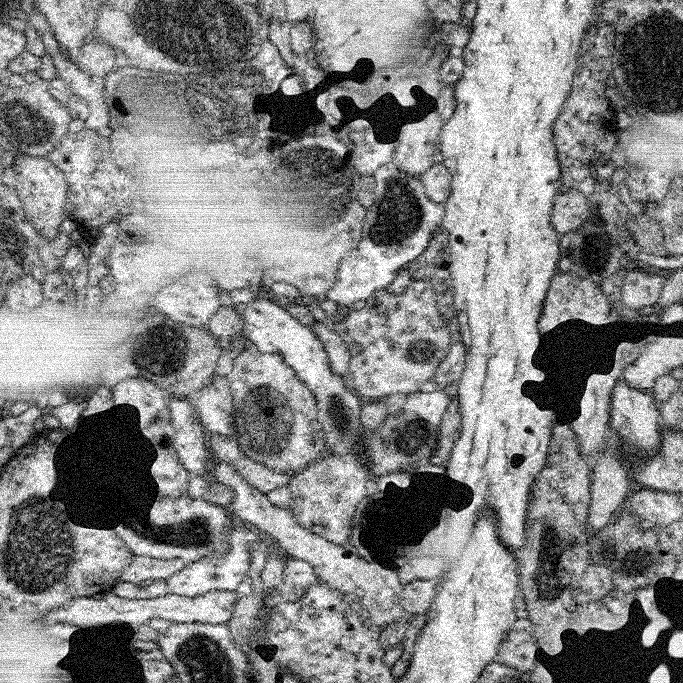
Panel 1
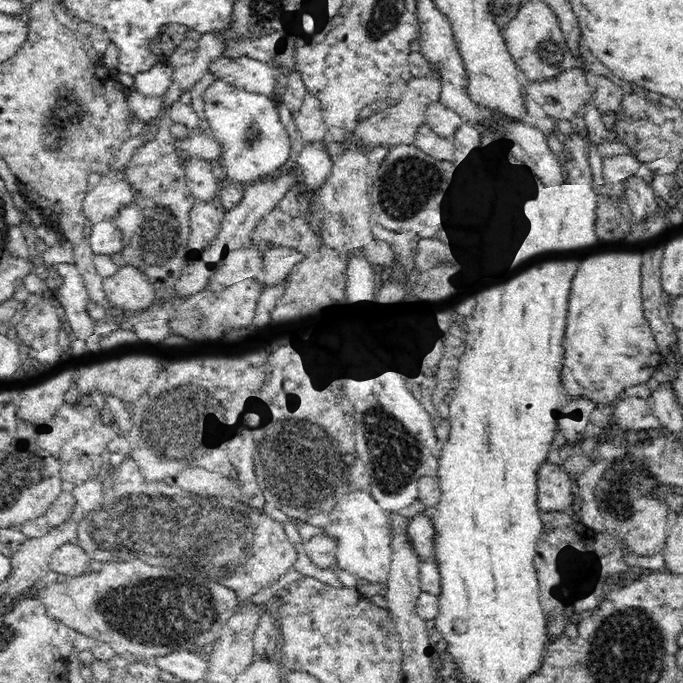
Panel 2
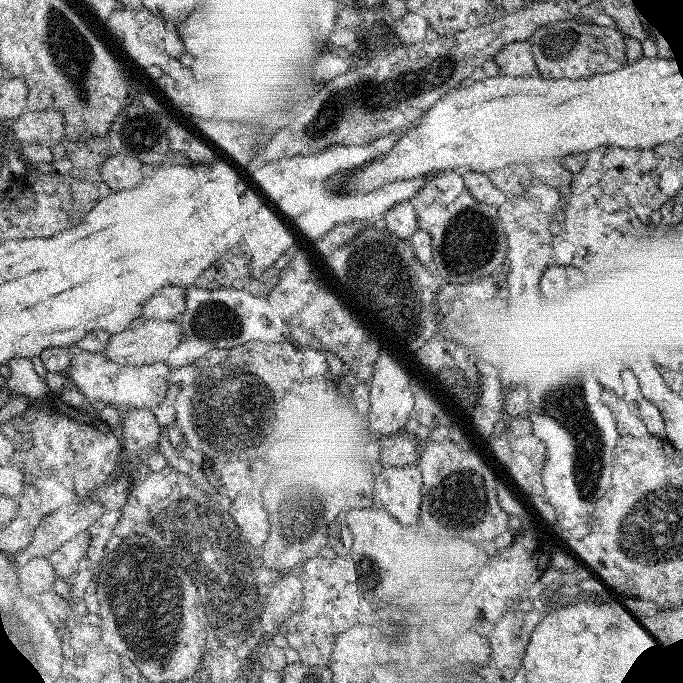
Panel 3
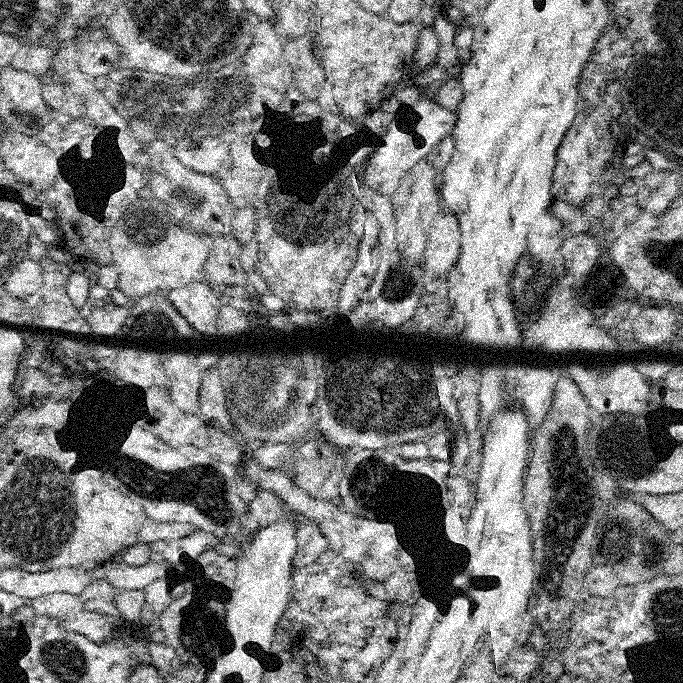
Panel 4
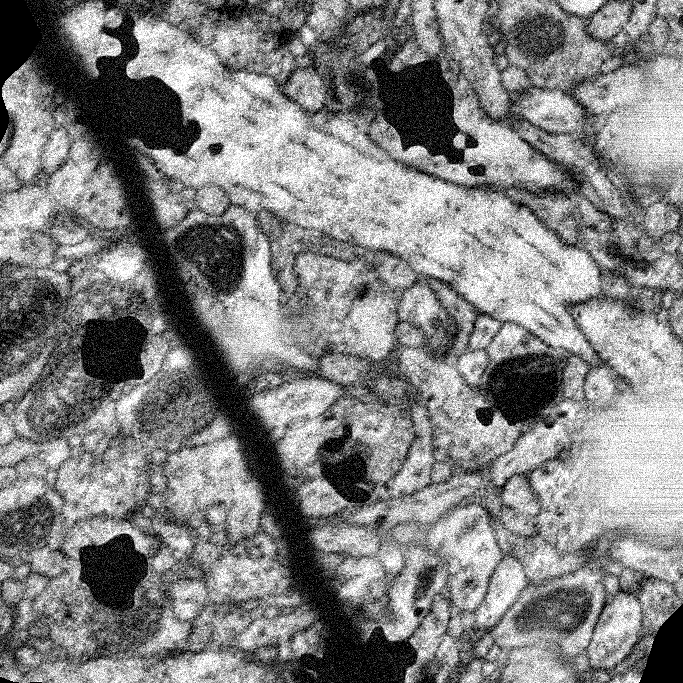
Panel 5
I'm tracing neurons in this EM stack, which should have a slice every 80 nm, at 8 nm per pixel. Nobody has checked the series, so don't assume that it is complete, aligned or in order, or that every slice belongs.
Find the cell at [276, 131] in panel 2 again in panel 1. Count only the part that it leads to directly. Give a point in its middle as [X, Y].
[227, 574]

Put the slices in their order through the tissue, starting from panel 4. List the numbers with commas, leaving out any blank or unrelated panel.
4, 3, 1, 5, 2

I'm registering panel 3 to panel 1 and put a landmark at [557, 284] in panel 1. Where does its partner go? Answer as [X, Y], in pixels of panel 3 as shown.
[190, 150]

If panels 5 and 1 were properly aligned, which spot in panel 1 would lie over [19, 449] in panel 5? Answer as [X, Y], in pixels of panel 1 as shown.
[89, 86]

